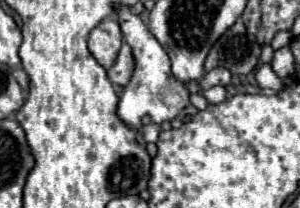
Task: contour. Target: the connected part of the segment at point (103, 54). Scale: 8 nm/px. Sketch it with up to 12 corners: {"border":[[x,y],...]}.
{"border":[[104,18],[88,38],[94,58],[110,68],[122,46],[116,18]]}

